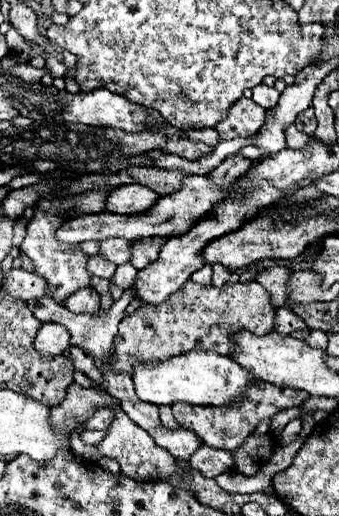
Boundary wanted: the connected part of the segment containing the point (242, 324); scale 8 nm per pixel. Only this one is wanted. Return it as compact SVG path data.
M188 280L162 304L144 304L136 312L124 316L114 338L114 356L110 356L106 368L132 376L138 364L162 362L190 350L212 350L230 356L236 344L232 332L226 330L250 330L256 336L268 334L274 330L274 312L276 308L270 304L270 294L254 280L224 288L200 286Z

